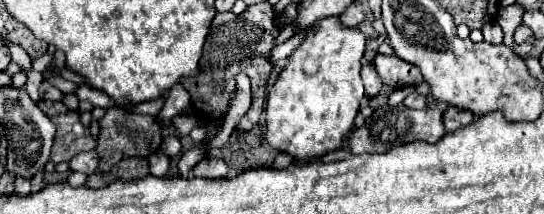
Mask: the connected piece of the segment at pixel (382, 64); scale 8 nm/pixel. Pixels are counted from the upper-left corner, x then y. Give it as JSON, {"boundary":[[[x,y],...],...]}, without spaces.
{"boundary":[[[376,55],[374,57],[374,67],[378,71],[378,75],[382,77],[382,81],[394,89],[398,87],[406,87],[406,85],[420,85],[424,81],[420,69],[416,69],[416,65],[410,65],[406,61],[402,61],[396,55]]]}

